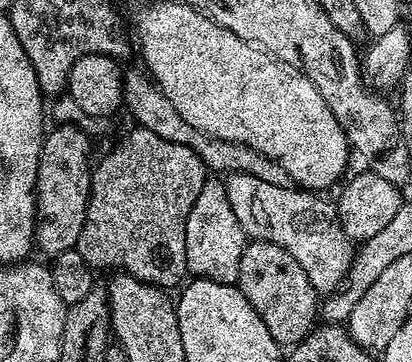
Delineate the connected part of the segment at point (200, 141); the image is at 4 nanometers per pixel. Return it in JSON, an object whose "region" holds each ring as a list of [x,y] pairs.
{"region":[[[140,69],[133,70],[124,75],[123,78],[123,106],[134,118],[136,125],[147,132],[155,132],[155,136],[163,136],[163,140],[171,140],[175,144],[183,144],[191,148],[199,156],[199,160],[205,166],[206,171],[216,172],[221,176],[231,174],[250,174],[255,176],[255,180],[264,180],[267,184],[275,184],[279,188],[287,188],[291,185],[287,171],[279,163],[273,162],[271,156],[263,156],[263,152],[255,152],[242,142],[232,142],[231,140],[219,140],[212,138],[210,134],[199,132],[199,128],[191,128],[179,112],[171,105],[171,100],[163,96],[156,85]]]}

